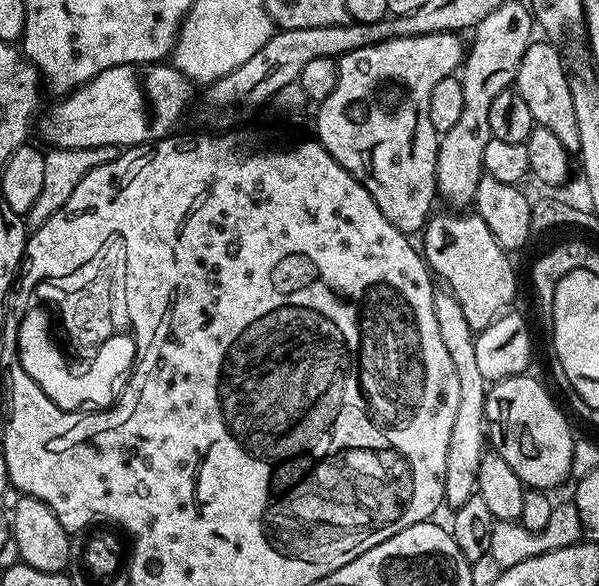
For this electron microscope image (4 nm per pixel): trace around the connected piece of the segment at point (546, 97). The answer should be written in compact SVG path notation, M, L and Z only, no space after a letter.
M532 41L525 49L525 57L521 57L521 65L515 71L513 87L529 105L534 122L549 129L549 133L553 133L553 137L557 137L557 141L561 141L561 145L565 145L567 151L575 153L579 149L579 134L577 113L573 109L573 93L569 93L569 72L565 66L564 56L561 51L559 55L558 49L555 48L558 46L551 41L543 42L547 43Z

